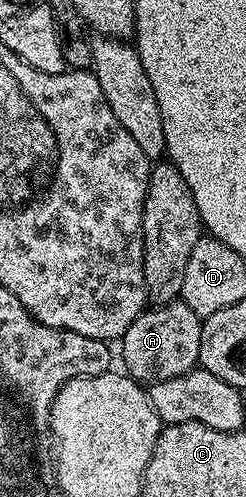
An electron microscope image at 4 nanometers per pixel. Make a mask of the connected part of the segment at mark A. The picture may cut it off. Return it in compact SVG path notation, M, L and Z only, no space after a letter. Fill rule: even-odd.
M180 299L169 305L146 308L145 312L138 315L135 323L131 323L131 327L127 327L127 331L119 339L121 357L125 360L124 372L138 383L152 383L175 379L179 375L198 368L201 323L202 318L197 317L195 311L191 311L191 307L187 307L185 302Z

